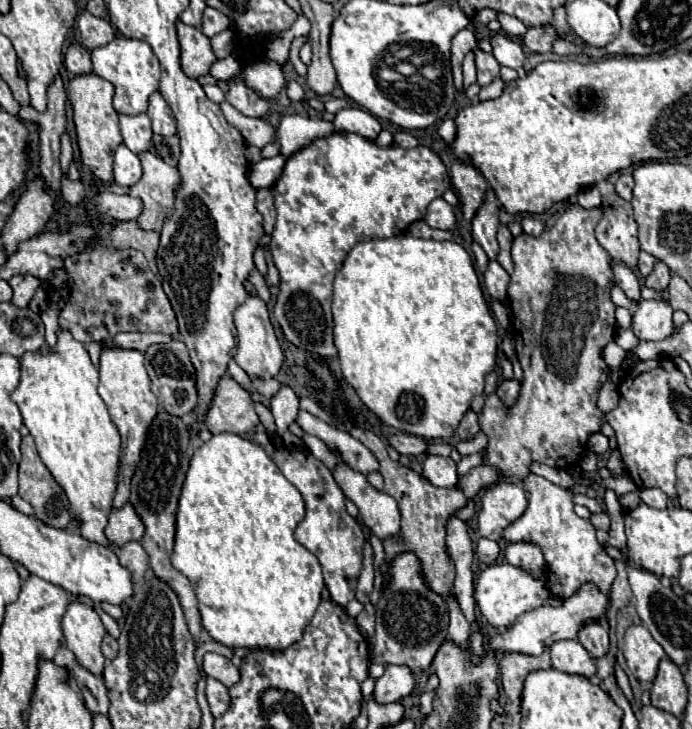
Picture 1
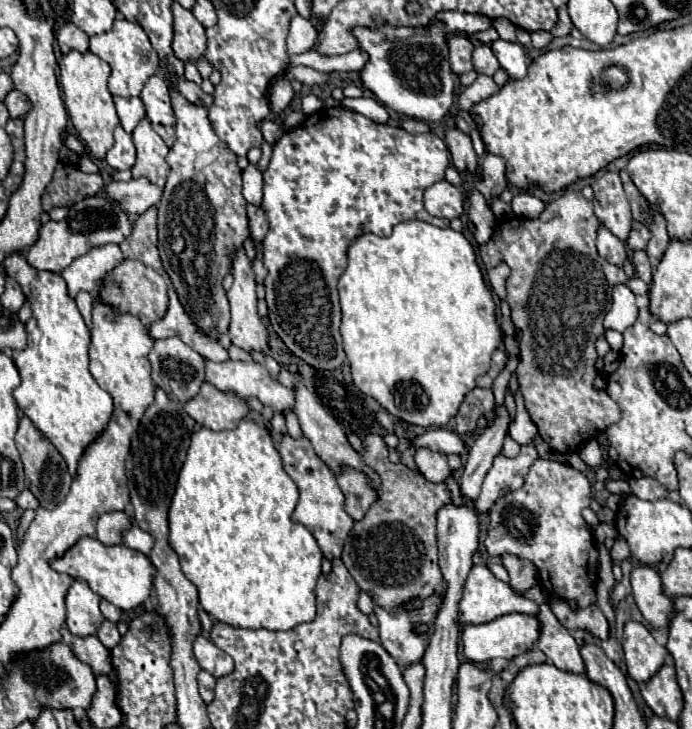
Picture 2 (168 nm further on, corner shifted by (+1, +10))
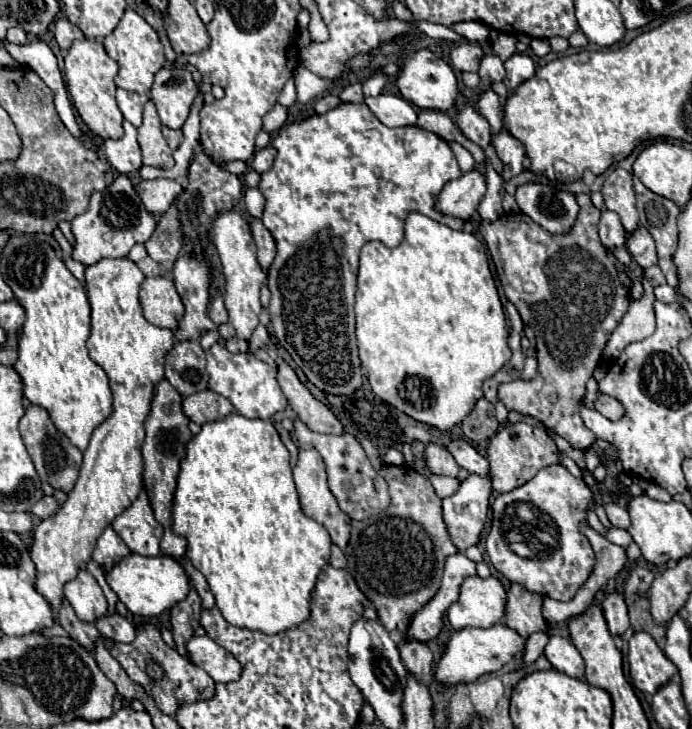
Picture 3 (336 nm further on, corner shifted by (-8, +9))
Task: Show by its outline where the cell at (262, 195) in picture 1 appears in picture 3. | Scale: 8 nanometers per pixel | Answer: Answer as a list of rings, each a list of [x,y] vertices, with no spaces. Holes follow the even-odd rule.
[[[253,219],[251,221],[251,233],[257,245],[257,261],[261,265],[263,271],[267,271],[275,259],[275,241],[271,237],[271,233],[263,227],[261,219]]]

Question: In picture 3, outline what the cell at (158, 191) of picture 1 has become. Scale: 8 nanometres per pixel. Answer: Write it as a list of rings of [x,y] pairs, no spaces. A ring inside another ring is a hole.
[[[151,101],[145,103],[143,125],[137,131],[139,131],[139,145],[143,151],[143,165],[171,169],[173,167],[173,151],[169,149],[167,141],[161,135],[161,121],[159,121],[157,109]]]

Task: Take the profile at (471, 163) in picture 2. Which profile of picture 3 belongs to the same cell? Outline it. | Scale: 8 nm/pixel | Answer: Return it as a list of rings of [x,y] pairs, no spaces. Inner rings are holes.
[[[465,105],[457,115],[457,125],[467,139],[477,143],[479,147],[487,147],[491,143],[491,127],[487,119],[473,105]]]

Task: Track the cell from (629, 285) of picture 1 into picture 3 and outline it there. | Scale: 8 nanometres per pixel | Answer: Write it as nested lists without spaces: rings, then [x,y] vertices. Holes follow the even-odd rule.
[[[601,211],[601,219],[599,219],[599,239],[603,245],[607,245],[609,249],[615,247],[623,247],[625,245],[625,229],[621,225],[621,219],[615,211]]]

